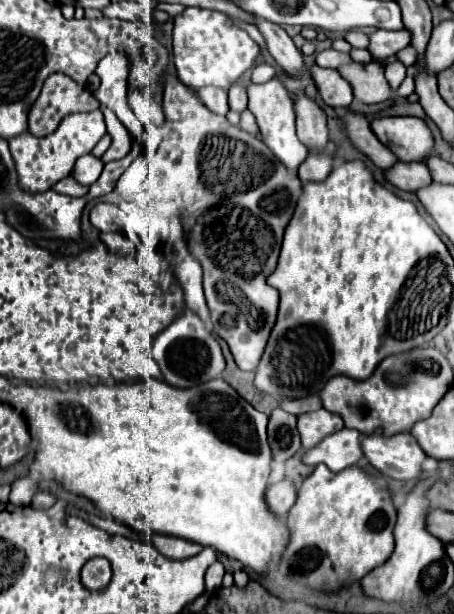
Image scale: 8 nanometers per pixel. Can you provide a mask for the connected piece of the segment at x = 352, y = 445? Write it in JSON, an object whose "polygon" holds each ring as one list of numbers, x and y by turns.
{"polygon":[[342,428,340,432,326,436,318,446,304,452,304,464,326,464,334,472,342,472,344,468,356,466,364,456,360,446,360,434,350,428]]}

